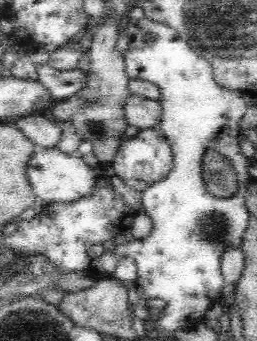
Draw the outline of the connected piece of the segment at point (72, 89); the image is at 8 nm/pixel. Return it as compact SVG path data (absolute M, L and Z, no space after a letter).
M46 63L37 65L37 71L36 81L40 81L46 87L55 103L60 103L87 87L87 73L82 69L55 71L49 63Z

